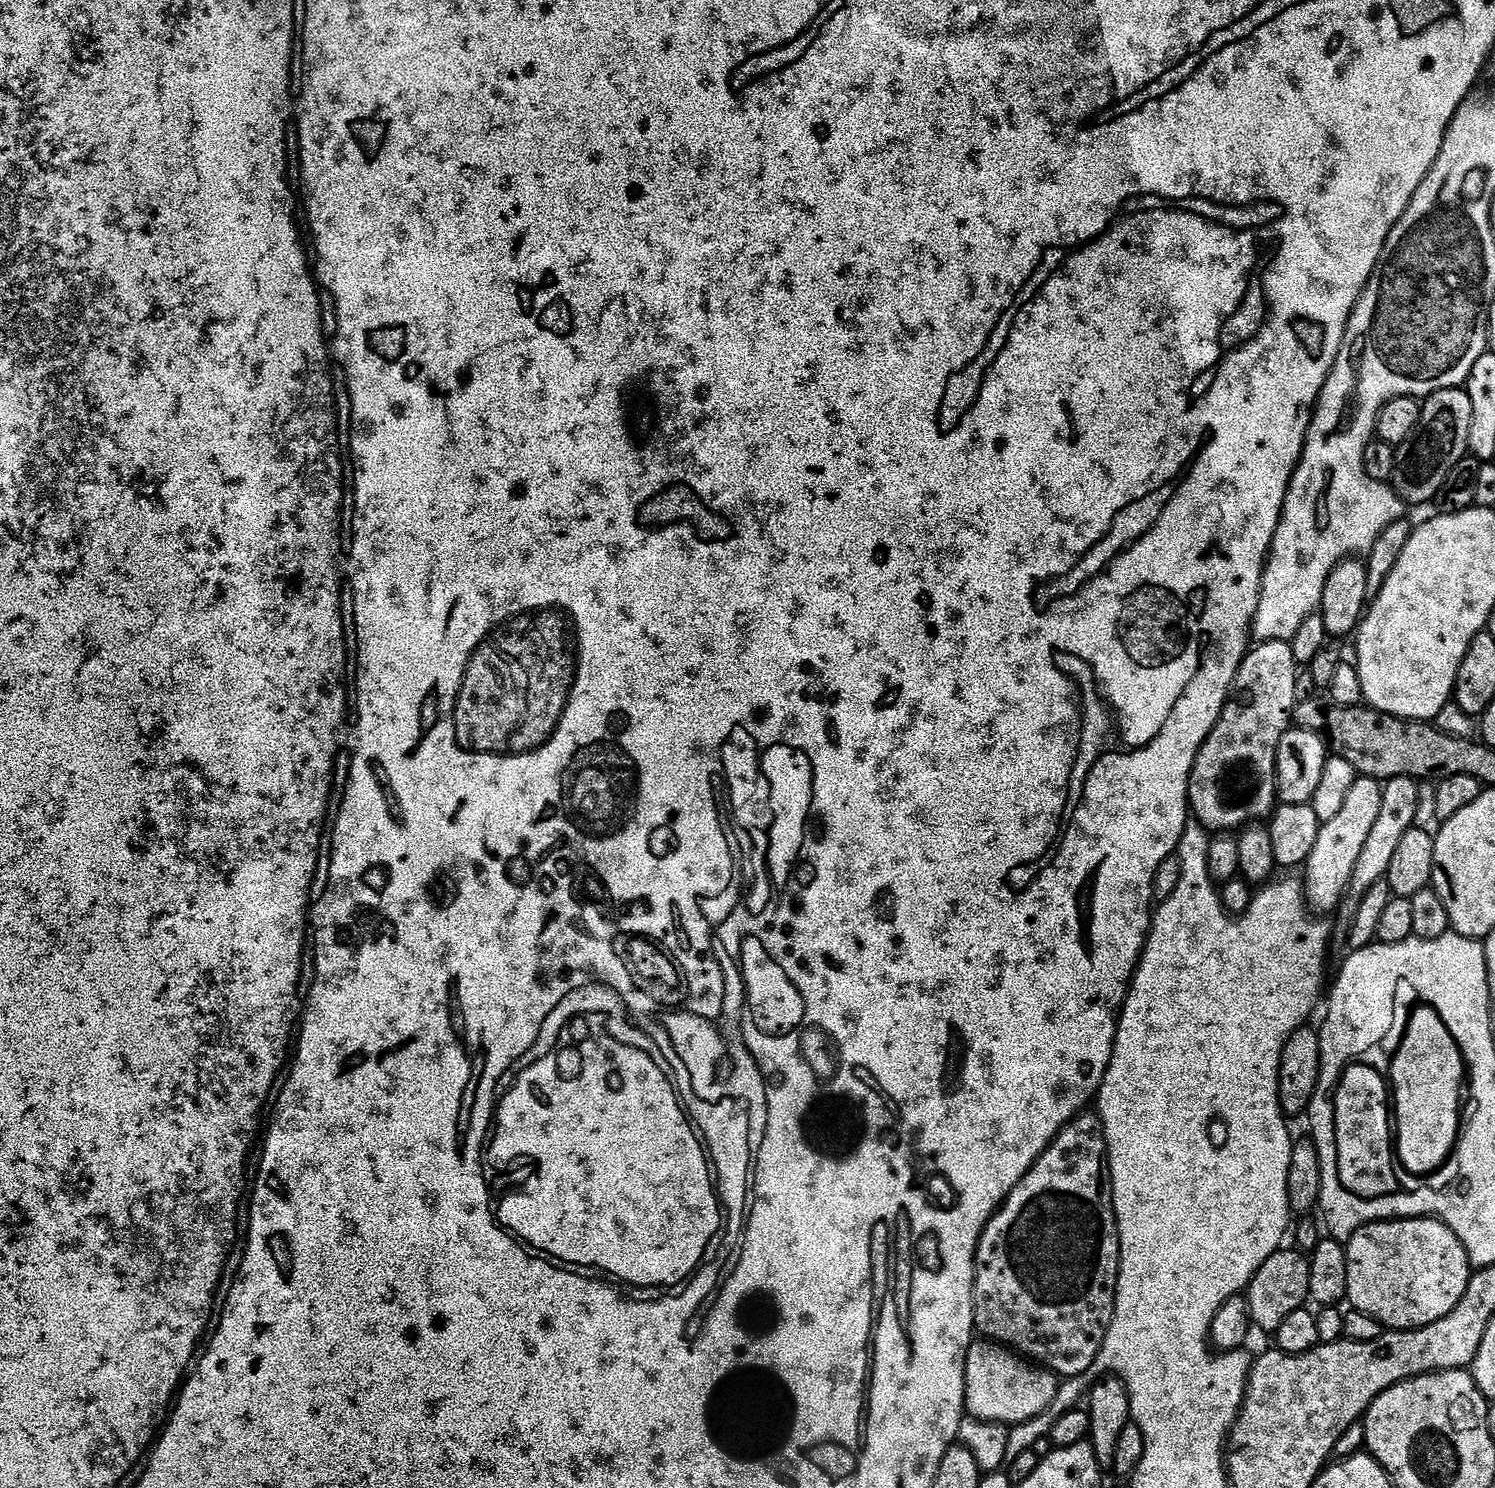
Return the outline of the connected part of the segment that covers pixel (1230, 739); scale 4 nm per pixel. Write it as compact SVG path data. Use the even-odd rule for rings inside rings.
M1271 640L1256 644L1249 649L1240 664L1236 681L1232 684L1232 691L1228 693L1228 701L1224 703L1224 709L1214 730L1206 738L1206 742L1200 748L1200 753L1196 756L1192 767L1192 777L1188 783L1191 815L1201 826L1207 828L1209 833L1224 834L1232 830L1228 828L1243 829L1249 822L1256 822L1267 817L1277 807L1276 751L1282 734L1286 734L1293 723L1292 712L1298 703L1296 671L1298 671L1298 665L1292 645L1287 640ZM1235 772L1240 775L1236 788L1232 785L1232 775Z

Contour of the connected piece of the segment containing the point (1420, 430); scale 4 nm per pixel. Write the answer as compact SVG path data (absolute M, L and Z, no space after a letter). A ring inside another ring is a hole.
M1463 387L1438 390L1423 401L1414 434L1396 448L1394 474L1390 481L1405 505L1435 501L1438 490L1442 490L1442 482L1446 482L1446 474L1469 455L1471 417L1470 394Z

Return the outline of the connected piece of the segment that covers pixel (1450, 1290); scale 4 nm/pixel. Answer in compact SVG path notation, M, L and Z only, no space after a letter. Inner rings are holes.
M1439 1218L1364 1224L1347 1240L1346 1247L1347 1303L1388 1330L1424 1328L1446 1318L1462 1302L1472 1280L1474 1269L1464 1243Z

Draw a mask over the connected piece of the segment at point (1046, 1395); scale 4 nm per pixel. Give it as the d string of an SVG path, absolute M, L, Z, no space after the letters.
M987 1338L968 1348L964 1375L964 1406L967 1415L1015 1426L1042 1414L1054 1402L1058 1377L1055 1372Z

